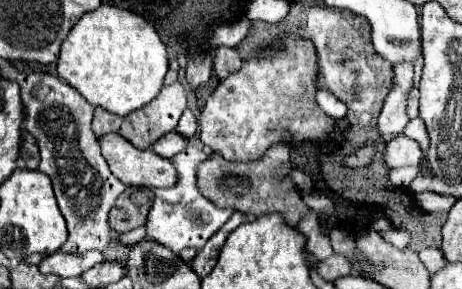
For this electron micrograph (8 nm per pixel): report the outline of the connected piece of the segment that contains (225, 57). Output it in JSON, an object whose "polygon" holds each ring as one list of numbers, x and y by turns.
{"polygon":[[218,48,216,56,214,56,214,72,218,74,218,78,226,78,232,72,240,70,242,58,234,48]]}

